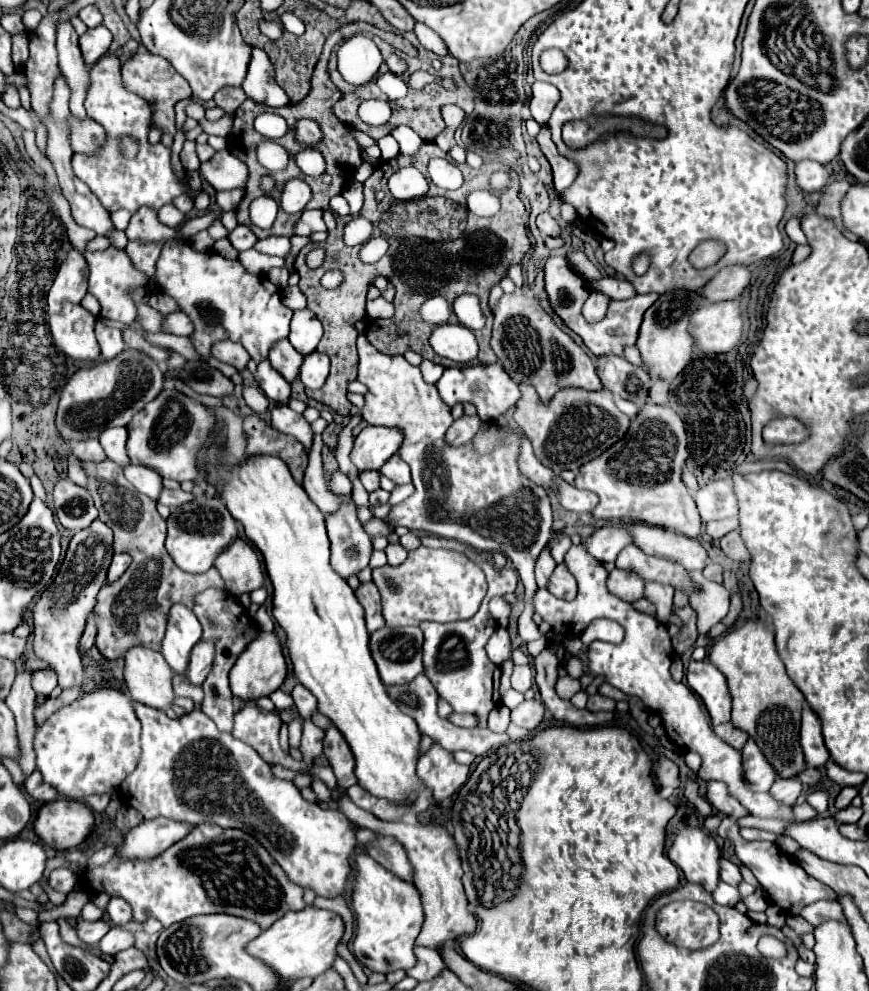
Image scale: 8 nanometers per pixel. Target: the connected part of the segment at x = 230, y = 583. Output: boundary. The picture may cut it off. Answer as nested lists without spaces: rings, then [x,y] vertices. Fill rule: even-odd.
[[[241,539],[231,543],[217,557],[215,567],[219,569],[227,591],[233,595],[251,593],[259,589],[265,581],[257,551],[247,541],[241,541]]]

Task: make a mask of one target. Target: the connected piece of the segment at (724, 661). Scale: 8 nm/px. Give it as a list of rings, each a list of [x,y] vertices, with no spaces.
[[[749,619],[741,627],[721,635],[709,649],[711,663],[727,677],[733,699],[731,721],[745,729],[761,747],[765,757],[777,769],[779,777],[795,777],[803,765],[803,751],[799,745],[801,713],[805,707],[803,693],[791,683],[785,665],[777,653],[775,635],[759,619]]]

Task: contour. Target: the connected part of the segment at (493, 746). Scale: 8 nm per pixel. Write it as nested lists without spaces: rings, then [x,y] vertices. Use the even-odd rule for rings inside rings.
[[[417,675],[417,679],[413,679],[411,683],[405,683],[405,685],[397,685],[397,687],[389,687],[389,697],[397,703],[397,707],[411,715],[417,725],[419,725],[419,731],[421,735],[427,735],[431,737],[433,741],[441,743],[447,751],[469,751],[477,757],[485,757],[489,755],[489,751],[497,751],[497,747],[503,747],[505,743],[511,743],[511,737],[507,733],[493,733],[489,729],[483,729],[483,727],[475,727],[475,729],[463,729],[463,727],[455,727],[453,723],[449,723],[447,719],[441,719],[437,715],[437,701],[439,701],[439,695],[433,687],[433,683],[425,677],[425,675]]]

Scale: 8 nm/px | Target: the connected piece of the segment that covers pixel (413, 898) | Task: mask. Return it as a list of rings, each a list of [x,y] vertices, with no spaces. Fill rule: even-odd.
[[[367,853],[355,855],[355,869],[351,877],[351,909],[357,919],[355,939],[351,951],[355,959],[373,973],[391,973],[415,965],[413,945],[423,925],[423,907],[413,885],[403,883],[385,871]]]

